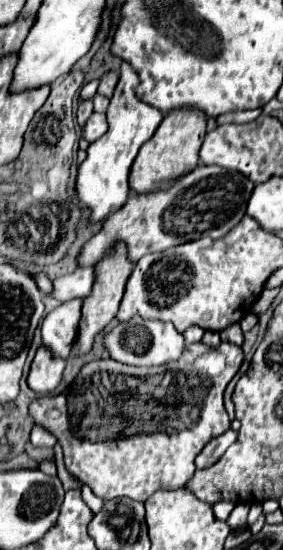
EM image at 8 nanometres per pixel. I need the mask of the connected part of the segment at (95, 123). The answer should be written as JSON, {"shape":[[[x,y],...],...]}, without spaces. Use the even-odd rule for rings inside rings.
{"shape":[[[92,114],[90,120],[86,122],[84,126],[84,132],[82,132],[82,138],[86,138],[88,142],[94,142],[98,140],[104,132],[108,130],[108,124],[106,124],[106,114]]]}

